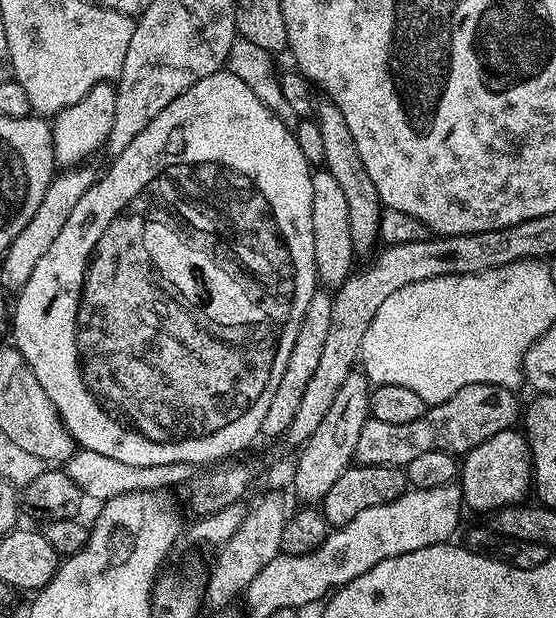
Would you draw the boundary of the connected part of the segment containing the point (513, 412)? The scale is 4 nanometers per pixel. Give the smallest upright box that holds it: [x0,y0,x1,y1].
[354,383,521,467]

